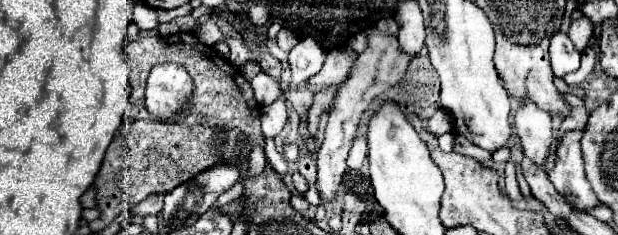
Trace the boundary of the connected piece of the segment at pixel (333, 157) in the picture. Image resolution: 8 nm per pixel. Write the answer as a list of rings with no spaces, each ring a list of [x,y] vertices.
[[[375,26],[367,30],[367,50],[357,56],[355,66],[351,68],[347,80],[339,86],[339,92],[331,104],[331,110],[327,112],[325,136],[323,136],[323,144],[319,148],[319,154],[317,154],[317,190],[323,200],[335,198],[339,182],[347,170],[345,160],[347,160],[347,152],[351,148],[351,140],[355,136],[357,124],[361,120],[361,114],[369,108],[369,104],[375,96],[379,96],[387,88],[395,86],[403,78],[405,70],[409,68],[409,64],[415,58],[417,56],[407,56],[407,52],[403,52],[399,48],[397,36],[383,34]]]

